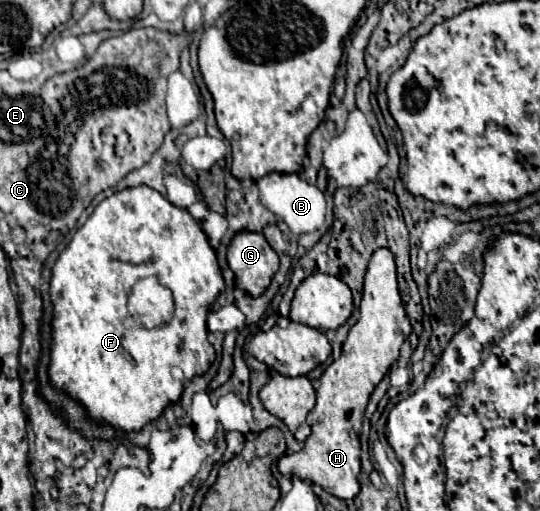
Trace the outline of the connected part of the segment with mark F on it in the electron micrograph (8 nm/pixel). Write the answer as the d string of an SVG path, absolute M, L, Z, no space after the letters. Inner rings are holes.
M137 186L137 188L125 188L121 192L115 192L113 196L105 198L95 210L93 214L87 218L87 222L75 232L73 240L69 242L69 246L61 252L61 256L57 258L55 266L53 266L53 278L51 278L51 300L53 300L53 308L55 308L55 314L53 314L53 346L51 346L51 366L49 366L49 378L51 382L57 386L57 388L63 388L67 390L71 396L75 396L89 412L91 418L99 420L99 422L105 422L105 424L111 424L113 428L117 430L123 430L123 432L131 432L131 430L141 430L147 422L155 420L163 408L167 404L173 404L179 400L181 396L181 390L183 390L183 382L181 380L191 380L193 376L201 374L203 370L207 370L215 358L215 350L211 346L211 342L207 340L207 334L205 334L205 318L207 318L207 312L211 308L211 304L215 302L217 294L225 290L225 280L223 274L221 274L221 268L219 268L217 256L215 256L215 250L209 246L207 242L207 236L205 232L201 230L201 224L183 208L177 208L173 206L171 202L167 202L167 198L163 198L157 190L149 188L149 186ZM143 278L157 278L161 280L161 284L165 284L165 288L169 288L171 296L173 296L173 302L175 302L175 312L173 312L173 320L169 324L161 324L161 328L141 328L139 320L135 316L129 316L129 308L127 308L127 302L129 302L129 288L133 288L133 284L137 284L137 280L143 280Z

